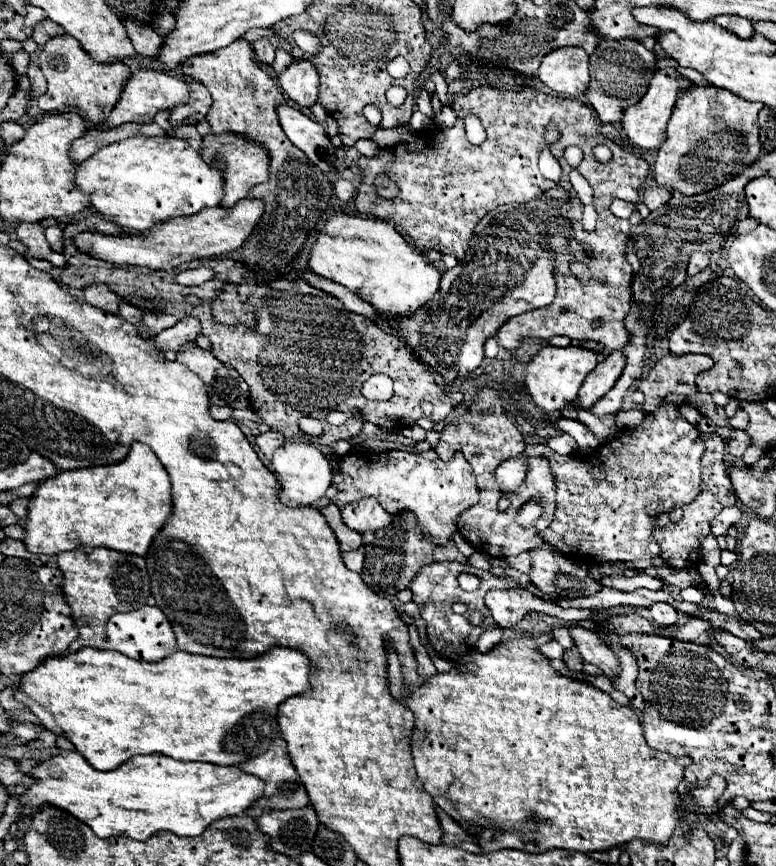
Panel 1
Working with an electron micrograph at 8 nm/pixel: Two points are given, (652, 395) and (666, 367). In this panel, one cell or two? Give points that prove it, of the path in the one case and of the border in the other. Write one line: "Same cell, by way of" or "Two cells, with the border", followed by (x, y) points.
Same cell, by way of (664, 385)

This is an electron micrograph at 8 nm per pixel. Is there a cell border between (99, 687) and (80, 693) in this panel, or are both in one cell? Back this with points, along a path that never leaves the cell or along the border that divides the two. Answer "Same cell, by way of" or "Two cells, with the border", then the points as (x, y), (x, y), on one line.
Same cell, by way of (89, 693)

